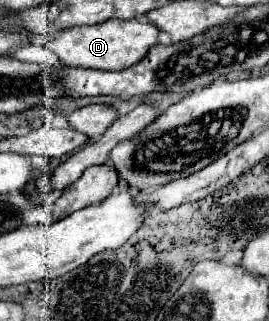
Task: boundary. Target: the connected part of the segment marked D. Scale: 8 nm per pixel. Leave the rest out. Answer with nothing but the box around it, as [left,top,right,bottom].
[48,20,158,70]

